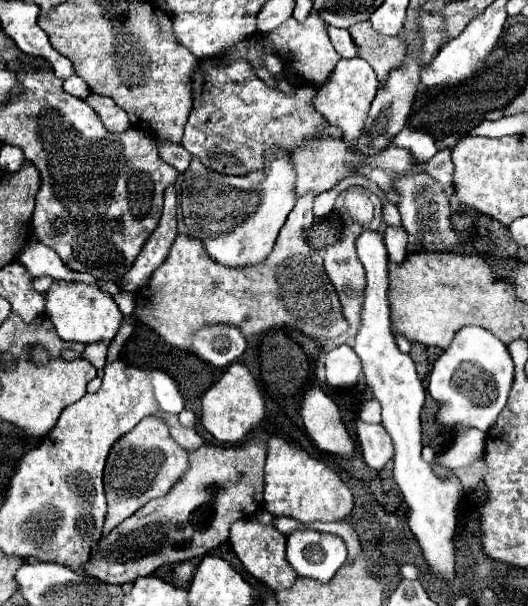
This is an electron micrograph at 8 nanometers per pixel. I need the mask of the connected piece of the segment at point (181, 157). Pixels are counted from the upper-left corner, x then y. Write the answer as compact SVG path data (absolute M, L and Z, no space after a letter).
M159 140L159 152L163 158L167 158L167 162L171 166L175 166L179 172L185 172L191 164L191 154L183 148L183 146L177 146L177 144L171 144L171 142L161 142Z

